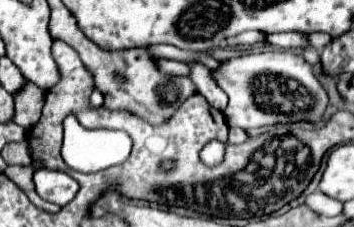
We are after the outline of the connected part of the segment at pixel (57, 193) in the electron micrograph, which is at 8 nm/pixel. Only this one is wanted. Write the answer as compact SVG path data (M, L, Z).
M36 170L34 186L40 198L66 206L78 192L78 182L60 170Z

